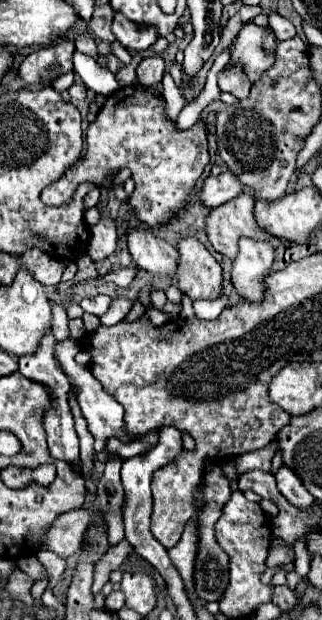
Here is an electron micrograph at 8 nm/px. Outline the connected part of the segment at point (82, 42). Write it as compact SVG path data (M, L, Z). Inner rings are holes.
M79 32L75 36L75 46L77 46L77 50L97 58L97 44L95 44L95 40L93 40L93 36L89 32Z

